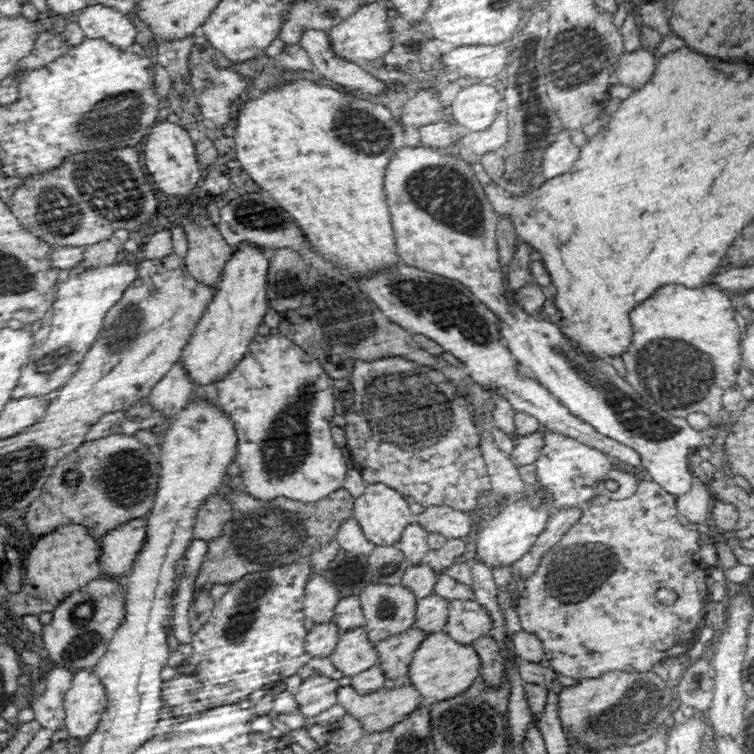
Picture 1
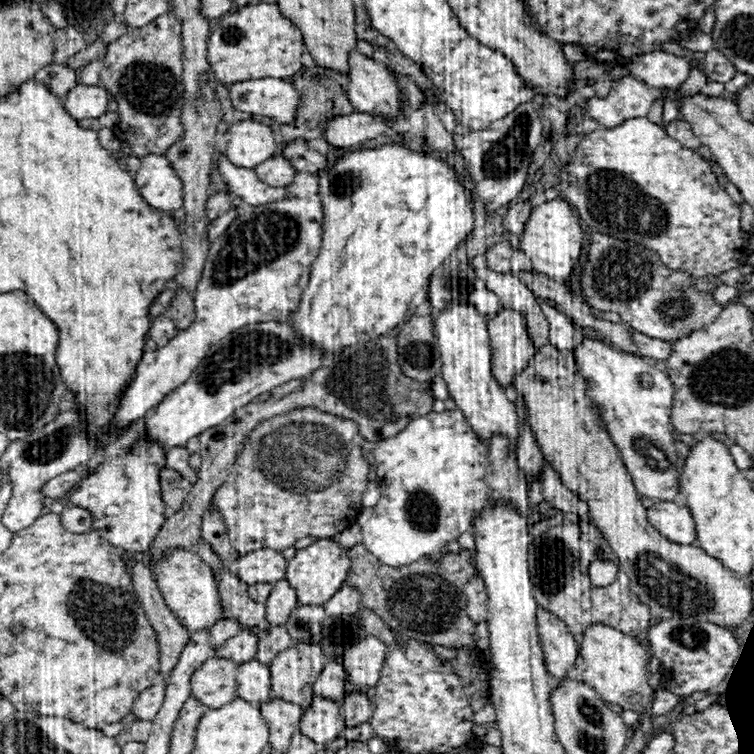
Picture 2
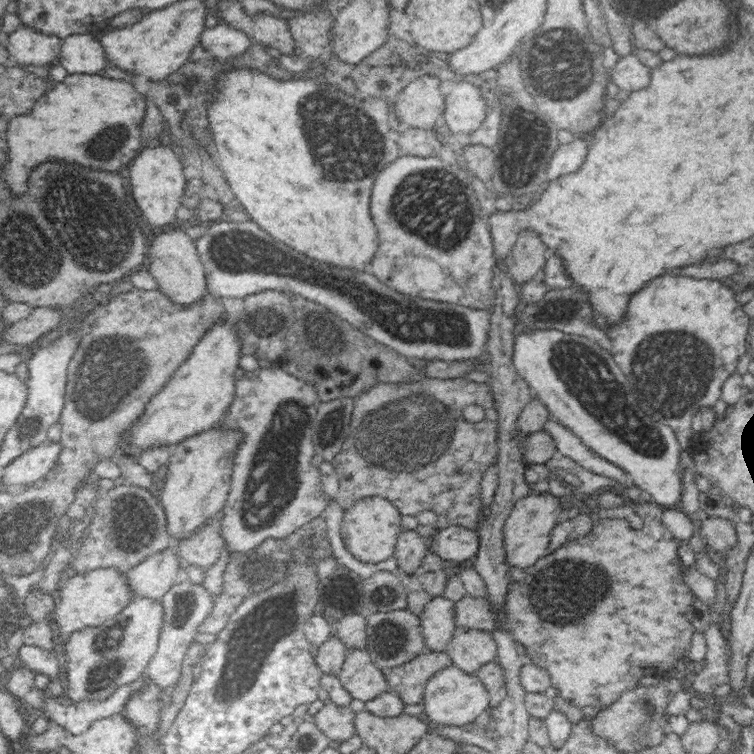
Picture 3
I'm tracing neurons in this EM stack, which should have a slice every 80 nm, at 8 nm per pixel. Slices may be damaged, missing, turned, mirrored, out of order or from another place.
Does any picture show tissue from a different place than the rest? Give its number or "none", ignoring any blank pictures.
none

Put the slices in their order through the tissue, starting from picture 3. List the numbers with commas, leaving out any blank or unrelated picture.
3, 1, 2

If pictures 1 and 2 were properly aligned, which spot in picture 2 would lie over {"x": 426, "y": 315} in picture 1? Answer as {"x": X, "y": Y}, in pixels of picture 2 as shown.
{"x": 275, "y": 364}

